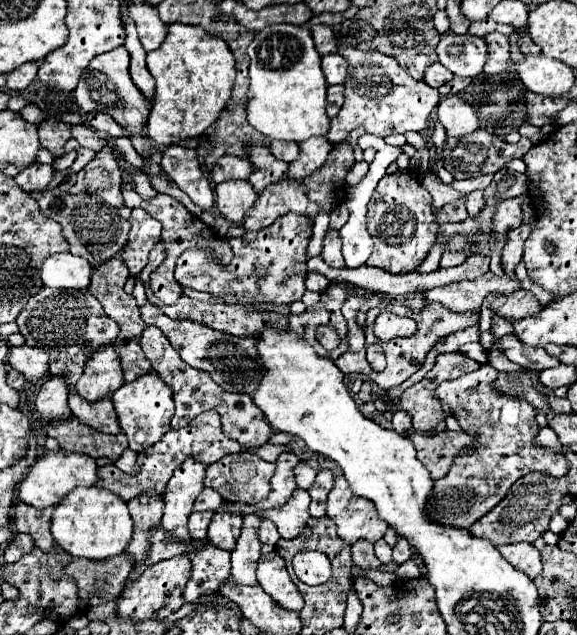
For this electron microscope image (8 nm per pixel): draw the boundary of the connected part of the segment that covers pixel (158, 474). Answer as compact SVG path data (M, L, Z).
M206 411L206 413L200 413L198 417L194 417L190 421L190 425L186 427L180 427L180 429L170 429L168 433L164 433L164 437L148 447L146 451L138 453L138 461L136 465L140 467L140 471L136 475L126 475L122 473L114 463L112 465L106 465L106 467L100 467L98 471L98 477L100 481L96 485L100 485L102 489L110 489L112 493L116 493L118 497L122 497L126 503L142 493L156 493L156 495L162 495L164 489L166 489L166 483L168 479L172 477L174 469L182 465L184 459L196 459L196 461L208 461L208 465L216 463L218 459L226 457L226 455L234 455L234 453L242 453L242 451L250 451L254 455L258 455L260 459L264 461L276 461L278 453L284 451L282 445L272 445L272 443L266 443L266 445L260 445L260 447L250 447L246 449L244 445L240 445L238 441L230 439L224 435L222 431L222 421L220 421L220 415L216 411Z

